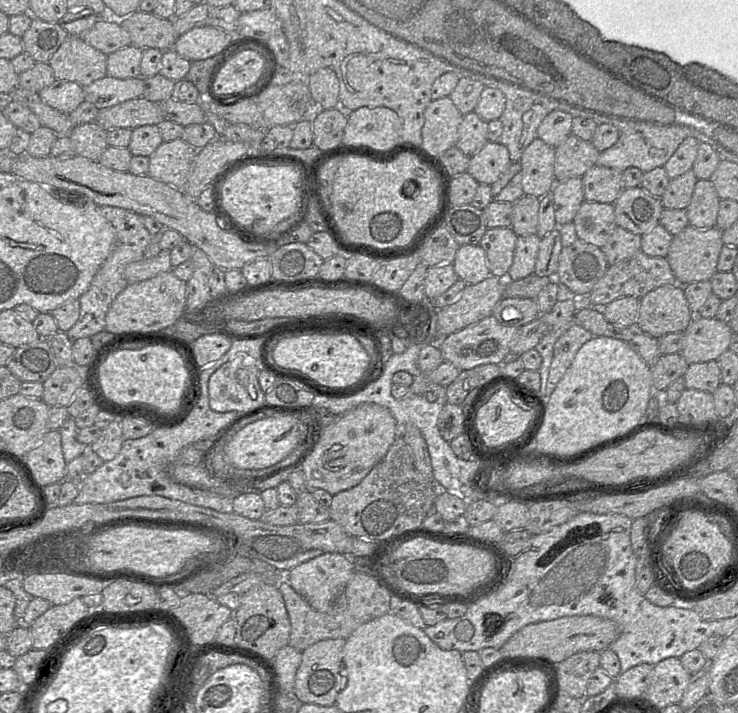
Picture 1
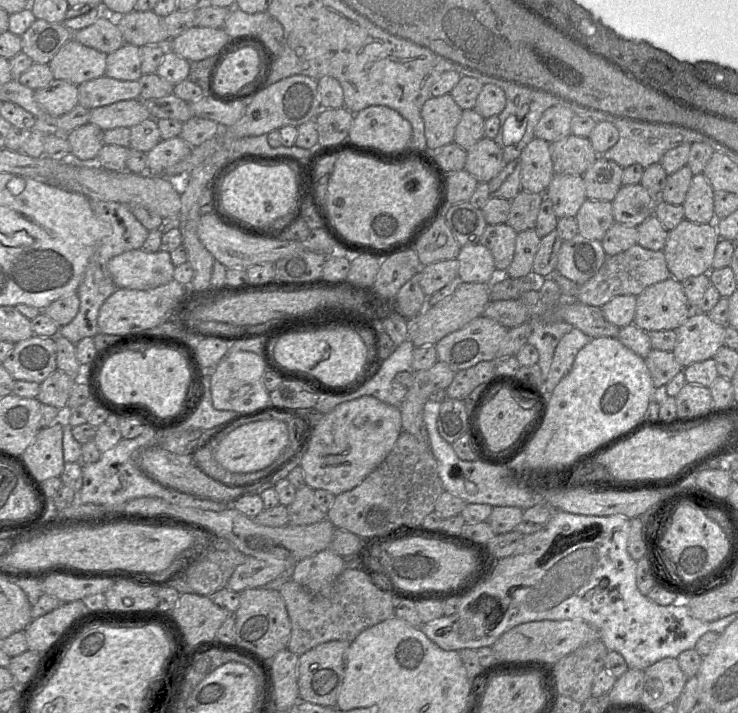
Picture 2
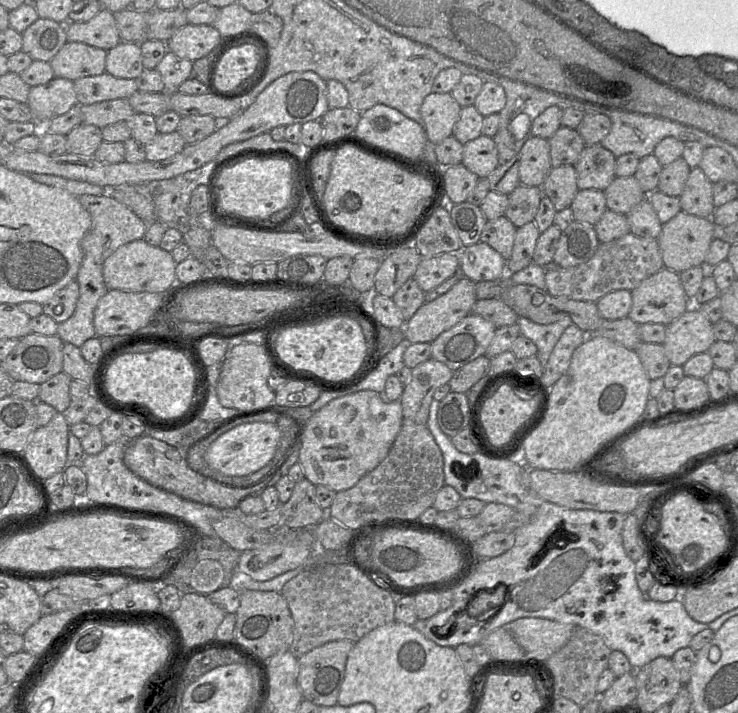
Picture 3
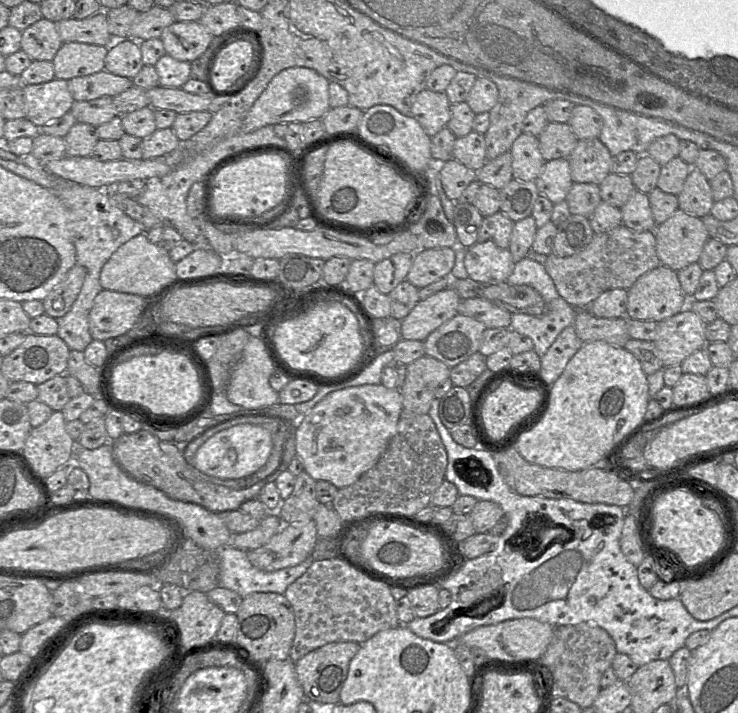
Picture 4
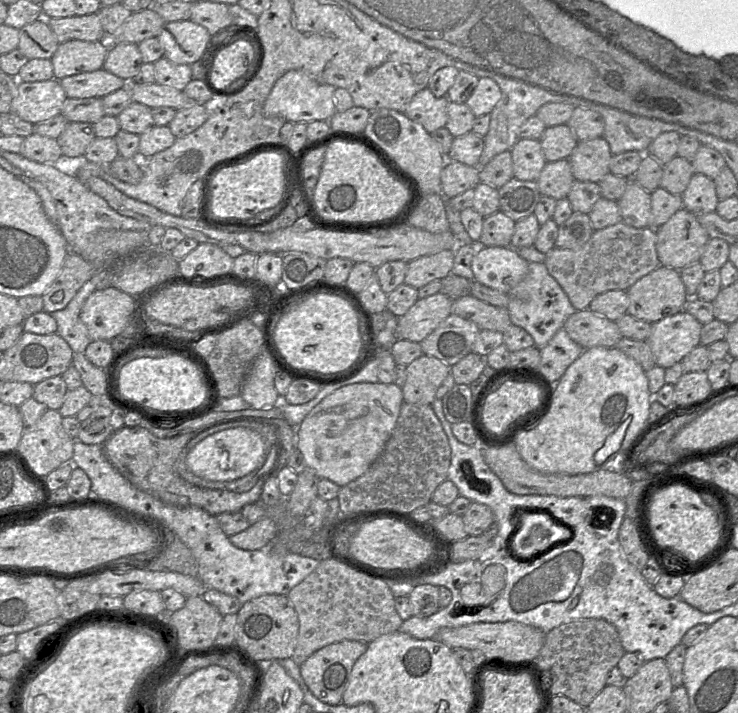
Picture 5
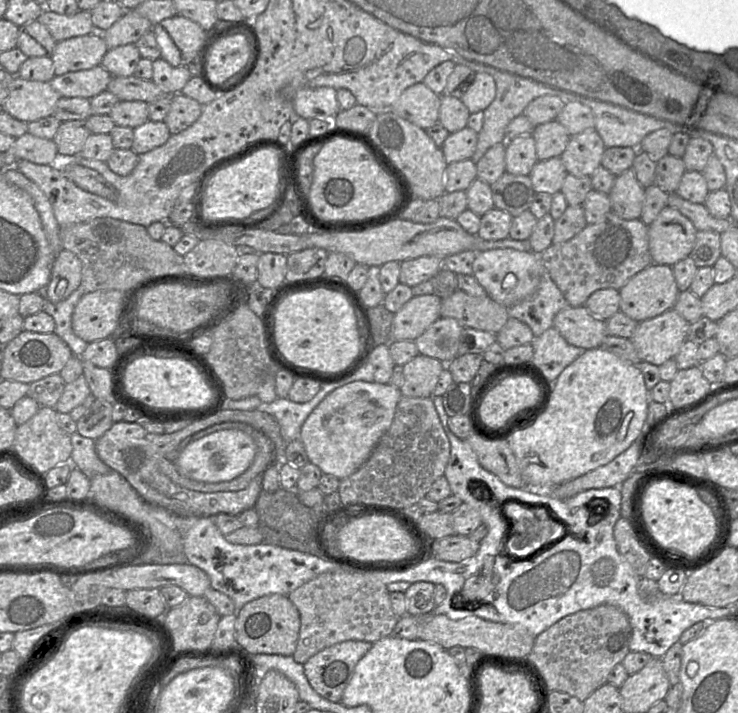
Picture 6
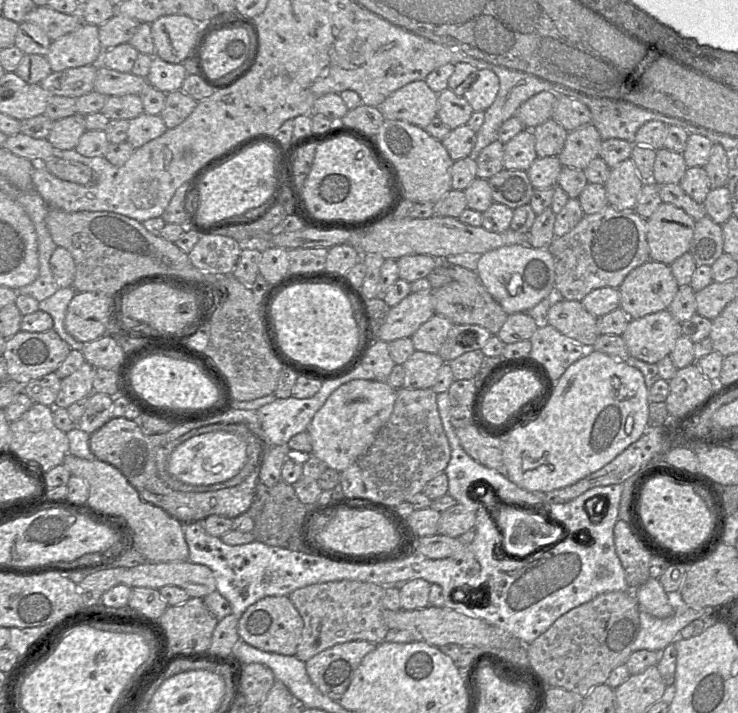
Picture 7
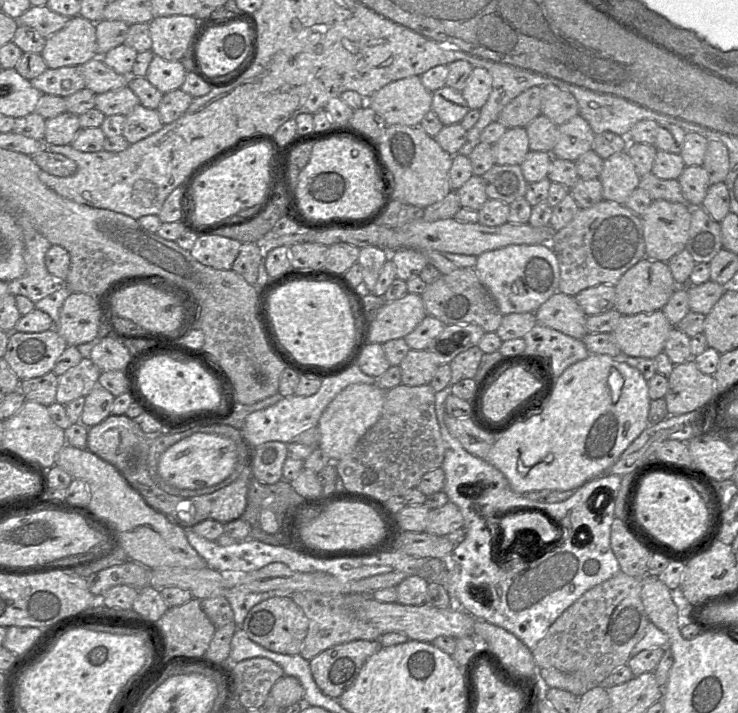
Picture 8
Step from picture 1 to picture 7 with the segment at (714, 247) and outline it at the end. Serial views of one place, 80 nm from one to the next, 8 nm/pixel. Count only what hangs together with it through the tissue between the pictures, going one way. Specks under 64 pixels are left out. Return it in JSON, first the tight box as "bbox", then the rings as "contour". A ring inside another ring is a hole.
{"bbox":[646,202,695,265],"contour":[[[662,202],[646,223],[649,260],[671,265],[689,252],[695,221],[682,209]]]}

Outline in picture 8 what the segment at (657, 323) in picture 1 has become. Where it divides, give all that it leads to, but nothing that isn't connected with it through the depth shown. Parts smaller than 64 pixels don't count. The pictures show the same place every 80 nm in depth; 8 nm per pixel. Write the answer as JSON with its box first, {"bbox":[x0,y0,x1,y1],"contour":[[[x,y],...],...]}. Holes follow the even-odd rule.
{"bbox":[614,257,677,315],"contour":[[[644,257],[626,271],[615,285],[614,309],[621,315],[662,311],[677,287],[667,262]]]}

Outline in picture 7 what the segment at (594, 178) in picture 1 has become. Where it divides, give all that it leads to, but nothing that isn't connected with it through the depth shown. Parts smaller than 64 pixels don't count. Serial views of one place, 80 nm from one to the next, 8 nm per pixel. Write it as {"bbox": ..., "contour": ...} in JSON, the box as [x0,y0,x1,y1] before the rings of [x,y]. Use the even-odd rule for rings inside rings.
{"bbox":[557,123,602,170],"contour":[[[590,123],[568,132],[561,153],[557,156],[562,166],[584,170],[589,163],[600,157],[602,138]]]}

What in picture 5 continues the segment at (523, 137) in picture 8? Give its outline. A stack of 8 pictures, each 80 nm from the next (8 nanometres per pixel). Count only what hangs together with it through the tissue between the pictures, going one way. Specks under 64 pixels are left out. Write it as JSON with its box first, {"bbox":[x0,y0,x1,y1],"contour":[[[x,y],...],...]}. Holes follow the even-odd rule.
{"bbox":[510,139,547,182],"contour":[[[519,139],[510,152],[514,177],[536,182],[547,163],[540,140]]]}

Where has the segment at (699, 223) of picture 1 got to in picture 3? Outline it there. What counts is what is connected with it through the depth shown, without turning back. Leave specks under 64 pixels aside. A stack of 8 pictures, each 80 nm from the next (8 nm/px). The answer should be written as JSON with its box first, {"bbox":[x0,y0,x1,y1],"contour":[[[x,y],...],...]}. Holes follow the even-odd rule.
{"bbox":[679,167,715,219],"contour":[[[699,167],[691,169],[679,201],[683,212],[704,219],[712,217],[715,211],[713,184]]]}

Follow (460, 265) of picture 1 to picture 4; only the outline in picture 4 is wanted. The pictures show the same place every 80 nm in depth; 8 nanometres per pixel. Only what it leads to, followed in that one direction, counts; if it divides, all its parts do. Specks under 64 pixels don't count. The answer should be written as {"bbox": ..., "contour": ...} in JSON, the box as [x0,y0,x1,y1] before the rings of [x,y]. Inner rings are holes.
{"bbox":[464,241,516,284],"contour":[[[487,241],[465,249],[464,264],[469,278],[482,284],[498,284],[507,281],[516,263],[509,249]]]}

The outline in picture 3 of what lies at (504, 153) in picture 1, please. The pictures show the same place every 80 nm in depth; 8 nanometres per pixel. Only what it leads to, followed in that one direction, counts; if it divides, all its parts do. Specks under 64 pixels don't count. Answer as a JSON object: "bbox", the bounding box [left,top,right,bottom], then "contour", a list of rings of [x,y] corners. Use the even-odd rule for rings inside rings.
{"bbox":[462,135,499,179],"contour":[[[480,135],[463,148],[462,164],[479,179],[486,179],[499,166],[499,154],[492,137]]]}

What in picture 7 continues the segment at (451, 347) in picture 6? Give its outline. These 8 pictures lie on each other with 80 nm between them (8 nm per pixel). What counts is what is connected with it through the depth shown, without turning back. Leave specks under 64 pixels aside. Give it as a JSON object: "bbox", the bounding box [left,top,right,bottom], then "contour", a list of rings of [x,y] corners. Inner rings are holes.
{"bbox":[411,315,453,354],"contour":[[[433,315],[411,336],[415,350],[438,354],[453,325],[446,317]]]}

